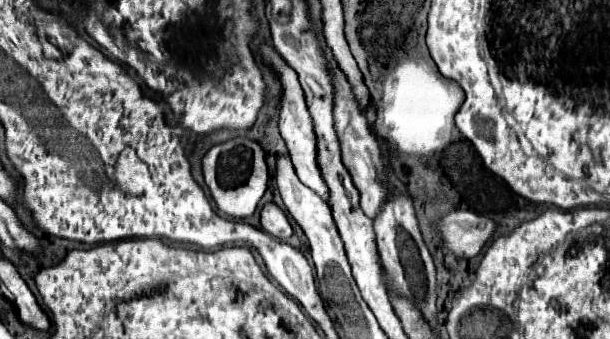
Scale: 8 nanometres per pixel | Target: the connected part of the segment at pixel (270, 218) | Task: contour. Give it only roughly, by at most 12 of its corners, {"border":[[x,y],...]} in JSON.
{"border":[[265,204],[261,226],[279,240],[293,234],[285,212],[277,204]]}

